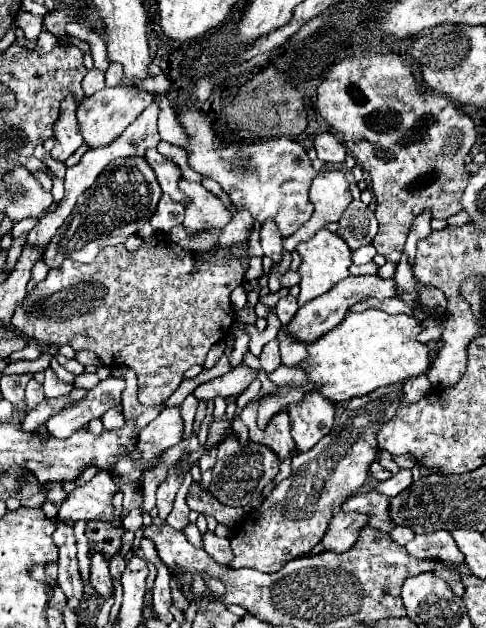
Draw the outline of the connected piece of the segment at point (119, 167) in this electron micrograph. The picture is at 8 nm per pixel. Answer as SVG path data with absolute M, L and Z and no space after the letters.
M119 157L111 161L103 175L77 199L75 211L71 211L67 223L59 227L57 235L45 249L45 263L49 269L55 269L63 263L63 259L91 263L97 253L107 245L119 245L129 235L137 233L145 221L155 213L155 207L161 199L163 191L151 171L151 165L145 157Z

